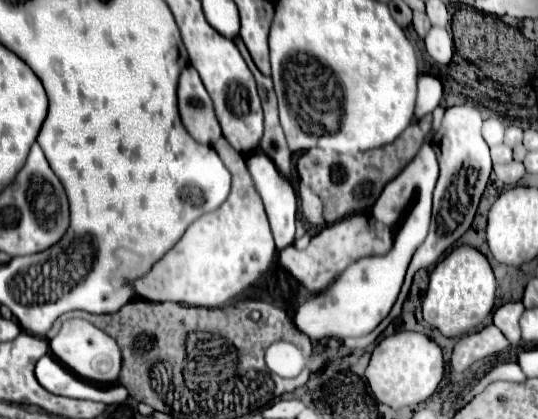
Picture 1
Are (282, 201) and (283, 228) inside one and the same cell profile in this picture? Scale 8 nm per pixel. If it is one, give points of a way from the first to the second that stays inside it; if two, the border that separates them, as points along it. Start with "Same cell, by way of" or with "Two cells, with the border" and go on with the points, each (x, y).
Same cell, by way of (279, 215)

